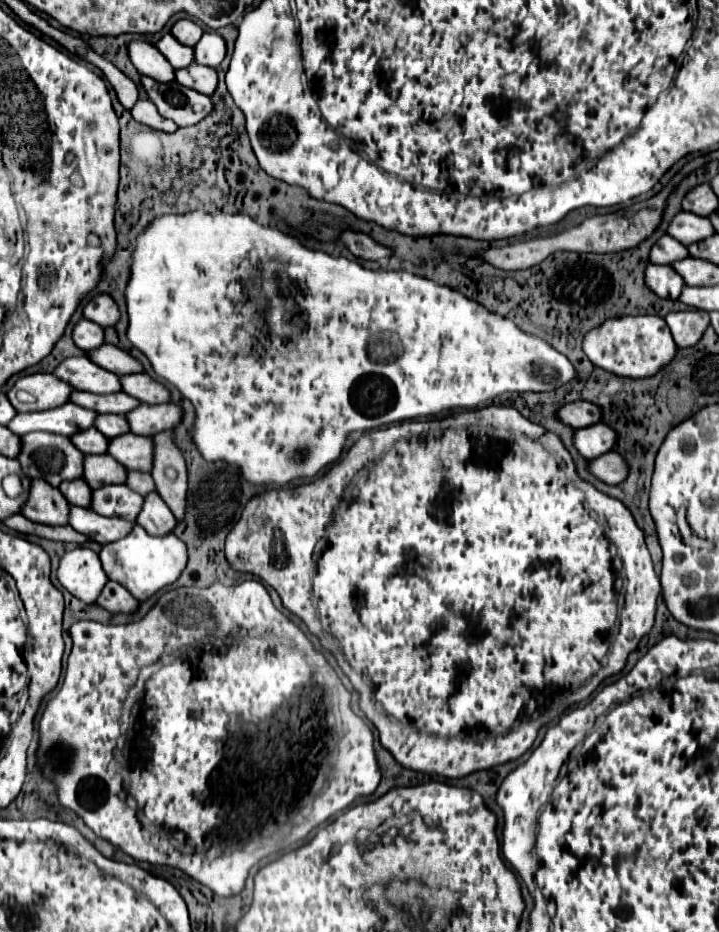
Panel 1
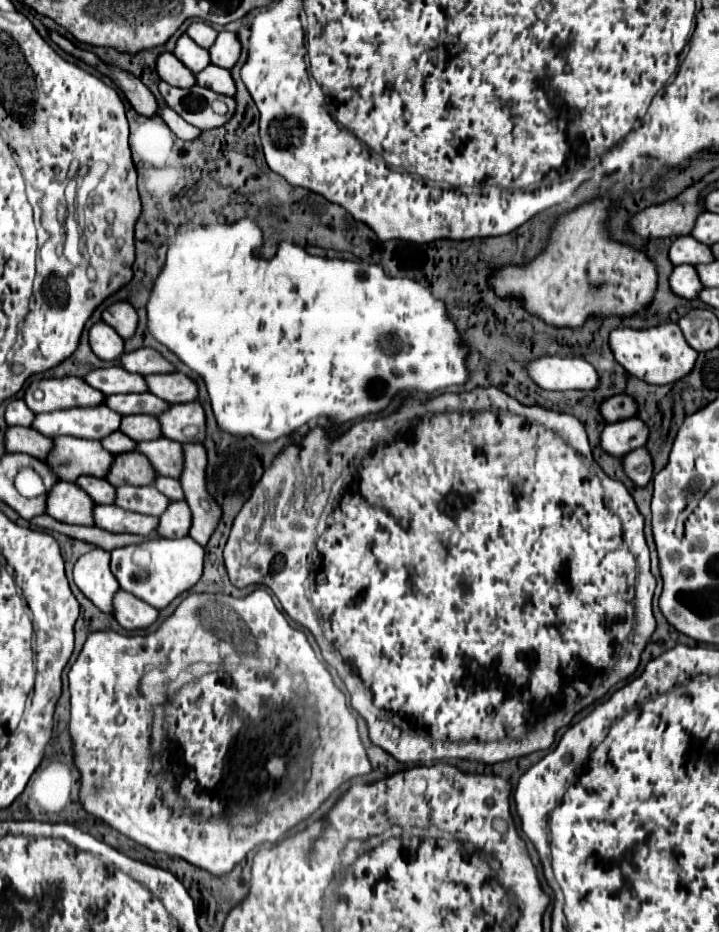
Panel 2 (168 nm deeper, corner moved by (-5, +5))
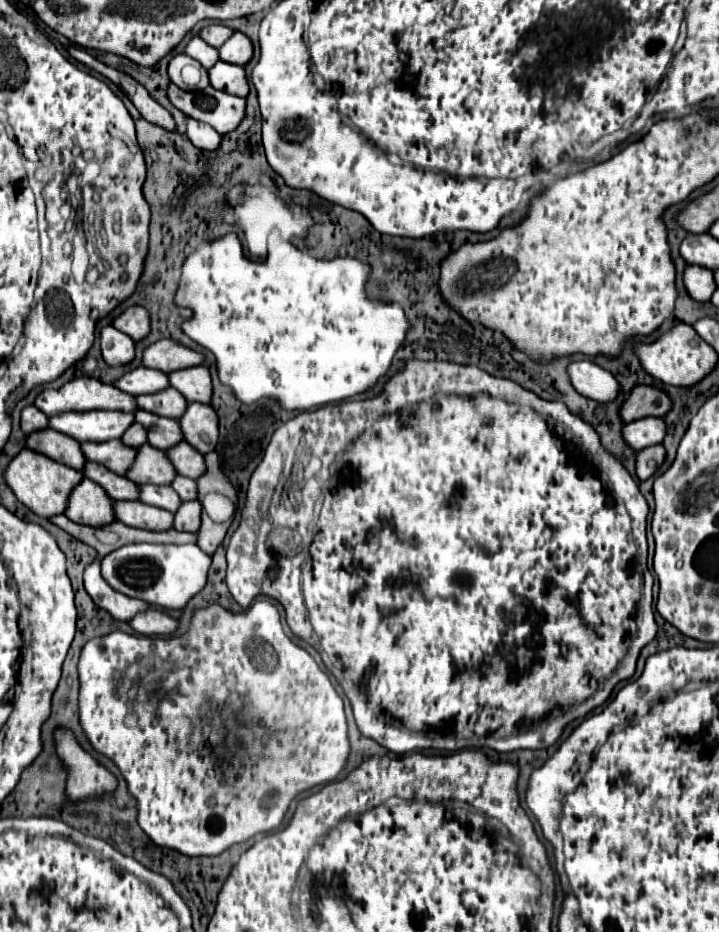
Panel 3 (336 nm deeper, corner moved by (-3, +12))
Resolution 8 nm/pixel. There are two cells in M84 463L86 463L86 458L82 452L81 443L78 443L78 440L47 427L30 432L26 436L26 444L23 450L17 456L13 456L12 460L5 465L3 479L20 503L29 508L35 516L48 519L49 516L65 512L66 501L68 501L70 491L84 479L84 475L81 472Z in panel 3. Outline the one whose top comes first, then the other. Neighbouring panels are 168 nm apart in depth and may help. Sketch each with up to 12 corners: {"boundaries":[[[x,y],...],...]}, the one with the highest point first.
{"boundaries":[[[50,427],[30,432],[25,447],[78,471],[81,443]],[[24,447],[3,479],[35,516],[65,512],[84,479]]]}

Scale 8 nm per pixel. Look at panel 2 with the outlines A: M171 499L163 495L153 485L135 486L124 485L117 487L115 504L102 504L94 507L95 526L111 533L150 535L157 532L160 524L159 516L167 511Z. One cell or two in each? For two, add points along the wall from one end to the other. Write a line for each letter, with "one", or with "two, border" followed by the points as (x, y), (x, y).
A: two, border (114, 504), (128, 510), (152, 514), (158, 517)

